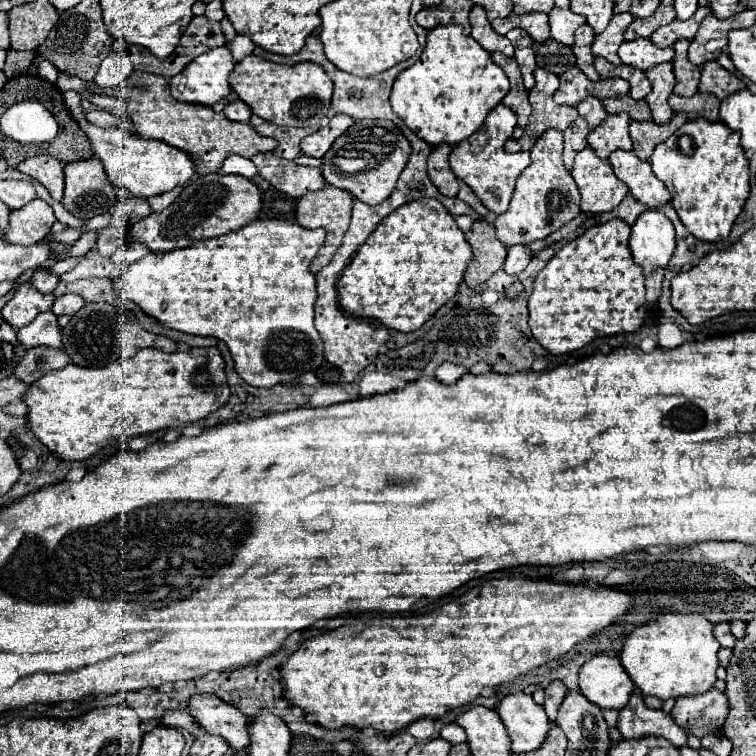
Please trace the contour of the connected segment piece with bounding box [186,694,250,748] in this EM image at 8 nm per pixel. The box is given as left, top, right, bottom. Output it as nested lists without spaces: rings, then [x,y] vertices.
[[[194,694],[190,696],[186,710],[200,728],[226,738],[232,748],[246,748],[250,744],[246,730],[248,716],[244,716],[228,702],[222,702],[212,694]]]

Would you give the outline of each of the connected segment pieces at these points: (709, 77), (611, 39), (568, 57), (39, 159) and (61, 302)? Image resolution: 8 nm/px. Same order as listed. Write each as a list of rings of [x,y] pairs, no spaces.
[[[706,62],[702,66],[702,78],[700,78],[700,90],[698,92],[710,92],[716,98],[724,100],[726,96],[744,90],[746,84],[736,78],[734,74],[730,74],[728,70],[724,70],[718,62]]]
[[[614,14],[610,24],[608,24],[608,28],[602,34],[596,36],[596,40],[592,44],[592,54],[606,58],[614,66],[622,64],[618,54],[616,54],[616,50],[624,42],[622,34],[624,34],[624,30],[628,28],[628,24],[632,20],[634,20],[634,16],[630,16],[630,14]]]
[[[546,40],[542,44],[534,44],[536,64],[552,74],[564,74],[572,66],[576,66],[576,56],[572,54],[570,46],[564,46],[556,40]]]
[[[42,154],[42,156],[32,156],[24,162],[18,164],[18,170],[28,174],[30,178],[38,180],[54,200],[62,200],[62,192],[64,192],[64,166],[48,156],[48,154]]]
[[[64,294],[64,296],[56,298],[56,302],[54,302],[54,306],[52,306],[52,312],[54,312],[56,316],[62,316],[62,314],[72,316],[72,314],[76,314],[84,304],[86,304],[86,302],[82,302],[82,298],[78,298],[78,294]]]

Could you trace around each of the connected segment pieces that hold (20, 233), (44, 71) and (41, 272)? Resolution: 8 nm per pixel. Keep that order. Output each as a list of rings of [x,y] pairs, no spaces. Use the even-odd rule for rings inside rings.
[[[38,198],[32,200],[30,206],[24,206],[22,210],[14,210],[10,218],[12,220],[4,240],[10,244],[24,244],[24,246],[40,242],[44,236],[50,234],[50,228],[56,222],[52,208]]]
[[[38,54],[34,59],[34,63],[38,66],[38,74],[42,79],[50,83],[56,83],[58,70],[50,62]]]
[[[44,268],[34,270],[32,276],[30,276],[30,284],[34,284],[36,290],[40,290],[42,294],[52,294],[58,280],[60,280],[60,276],[56,276],[56,274],[52,274],[52,272],[44,270]]]

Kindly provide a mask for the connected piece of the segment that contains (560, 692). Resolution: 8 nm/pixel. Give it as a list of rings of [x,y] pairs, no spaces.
[[[560,680],[550,682],[550,684],[548,684],[548,688],[546,688],[544,710],[546,710],[546,714],[548,714],[548,718],[550,718],[552,722],[556,720],[556,710],[558,710],[558,706],[562,704],[562,700],[564,700],[566,692],[568,692],[568,688],[566,688]]]

